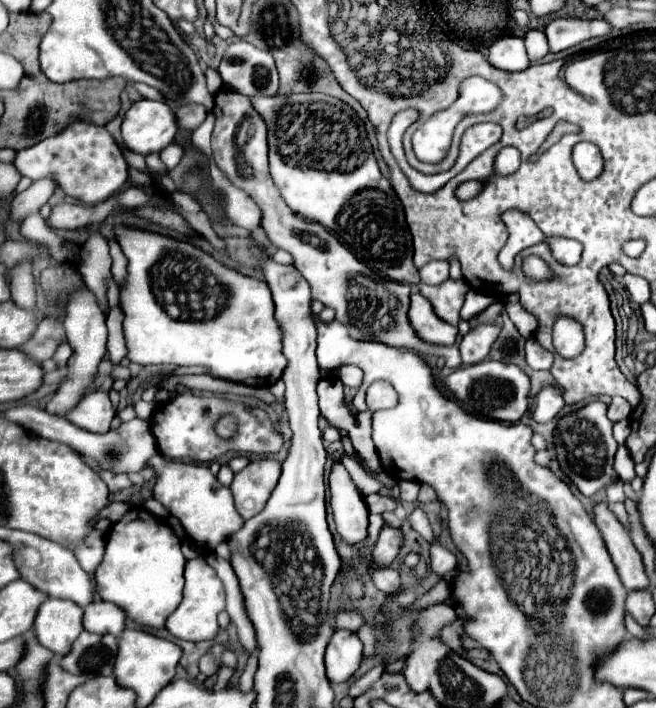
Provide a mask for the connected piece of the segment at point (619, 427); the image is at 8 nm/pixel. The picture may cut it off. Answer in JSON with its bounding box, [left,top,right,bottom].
[614,419,630,445]

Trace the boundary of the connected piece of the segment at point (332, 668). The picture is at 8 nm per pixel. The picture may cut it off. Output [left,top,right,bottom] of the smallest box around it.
[326,631,362,683]

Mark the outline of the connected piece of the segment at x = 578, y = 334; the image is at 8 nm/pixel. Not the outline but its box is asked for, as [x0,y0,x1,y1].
[554,317,584,357]

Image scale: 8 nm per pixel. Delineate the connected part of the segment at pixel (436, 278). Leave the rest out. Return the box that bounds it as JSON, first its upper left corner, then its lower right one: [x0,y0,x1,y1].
[420,261,450,285]

